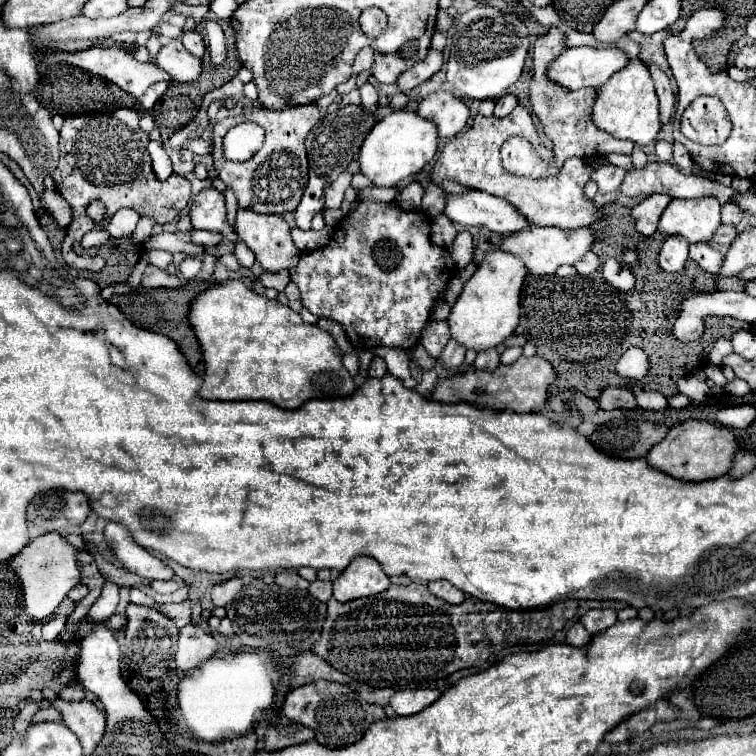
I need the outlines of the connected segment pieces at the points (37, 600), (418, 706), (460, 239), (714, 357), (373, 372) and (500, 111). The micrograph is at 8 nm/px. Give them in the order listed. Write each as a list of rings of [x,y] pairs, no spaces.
[[[56,532],[42,534],[34,538],[20,554],[12,556],[8,560],[8,570],[12,570],[18,576],[18,582],[22,584],[22,590],[26,594],[26,616],[32,620],[46,620],[54,616],[56,608],[60,606],[62,598],[80,584],[80,566],[78,566],[78,548],[74,548],[64,536]]]
[[[424,688],[424,690],[402,690],[396,692],[390,698],[390,704],[394,708],[396,714],[400,716],[410,716],[410,714],[418,714],[424,708],[428,708],[430,704],[434,704],[440,698],[440,690],[436,688]]]
[[[460,232],[448,250],[450,250],[450,256],[456,262],[456,266],[464,268],[472,260],[472,234]]]
[[[720,338],[720,340],[716,340],[716,344],[714,344],[712,352],[710,352],[710,362],[716,364],[716,366],[720,366],[722,364],[722,358],[728,356],[730,352],[732,352],[730,340],[728,338]]]
[[[374,356],[372,362],[370,362],[370,366],[368,366],[368,376],[378,376],[378,378],[382,378],[384,374],[386,374],[386,362],[384,362],[382,358]]]
[[[504,94],[502,98],[496,100],[496,110],[494,110],[494,116],[506,116],[510,114],[510,110],[518,104],[518,98],[514,94]]]

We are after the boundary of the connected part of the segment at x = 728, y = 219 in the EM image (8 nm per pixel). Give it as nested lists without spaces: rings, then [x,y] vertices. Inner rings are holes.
[[[726,202],[722,206],[722,224],[734,224],[734,226],[738,226],[740,218],[742,218],[742,210],[738,208],[736,202]]]

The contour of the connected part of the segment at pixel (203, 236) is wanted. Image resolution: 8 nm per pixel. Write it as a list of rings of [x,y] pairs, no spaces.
[[[192,230],[192,232],[190,232],[190,240],[192,240],[194,244],[200,244],[200,246],[214,246],[214,244],[220,244],[220,242],[222,242],[222,236],[220,236],[220,232]]]

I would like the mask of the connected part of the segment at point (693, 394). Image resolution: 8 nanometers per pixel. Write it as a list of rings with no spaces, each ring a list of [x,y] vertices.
[[[692,376],[680,378],[678,380],[678,390],[682,394],[690,396],[694,402],[704,402],[710,394],[710,388],[706,386],[706,382],[698,380],[698,378],[692,378]]]

